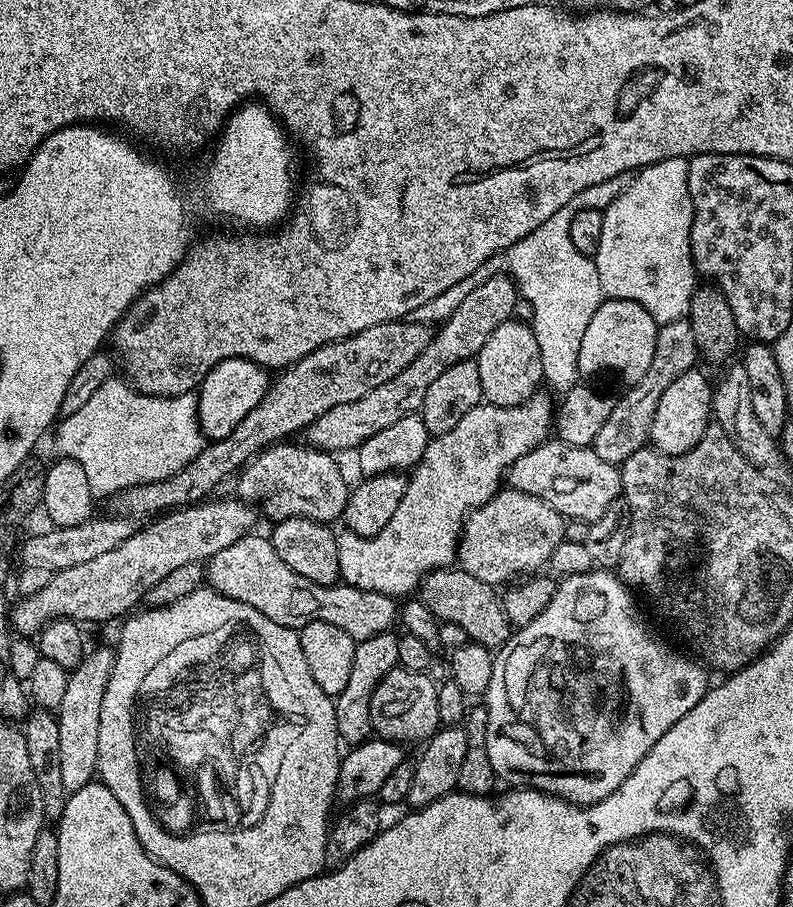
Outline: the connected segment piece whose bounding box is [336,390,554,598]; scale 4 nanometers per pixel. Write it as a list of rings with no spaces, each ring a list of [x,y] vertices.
[[[537,390],[518,406],[494,406],[481,402],[474,406],[474,410],[470,410],[470,414],[464,415],[455,426],[446,430],[446,434],[431,437],[426,446],[426,454],[422,454],[416,467],[411,469],[406,494],[402,494],[398,510],[394,510],[385,528],[378,530],[378,534],[373,536],[359,536],[347,530],[337,535],[340,580],[358,590],[404,598],[419,589],[420,581],[429,572],[455,565],[460,533],[464,531],[464,522],[468,519],[469,512],[481,508],[501,491],[502,481],[512,463],[549,439],[550,429],[554,424],[554,400],[551,398],[553,399],[547,391]]]

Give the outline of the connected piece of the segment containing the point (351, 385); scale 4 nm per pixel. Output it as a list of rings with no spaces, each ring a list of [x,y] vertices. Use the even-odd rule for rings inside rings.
[[[411,318],[391,320],[378,326],[370,326],[345,340],[323,344],[318,350],[306,354],[298,362],[288,365],[271,381],[265,396],[230,431],[228,437],[205,443],[195,458],[188,460],[170,478],[155,480],[149,484],[131,484],[120,492],[111,493],[111,511],[117,516],[153,517],[169,510],[198,504],[213,495],[212,492],[224,479],[235,477],[252,457],[274,444],[287,441],[296,431],[306,430],[326,410],[334,410],[342,402],[354,402],[374,386],[398,378],[422,350],[432,341],[433,329]]]

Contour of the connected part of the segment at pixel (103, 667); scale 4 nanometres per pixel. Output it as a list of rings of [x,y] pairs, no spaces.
[[[111,647],[96,648],[85,655],[83,662],[71,669],[66,682],[66,695],[58,709],[58,734],[62,749],[62,786],[65,793],[82,790],[82,786],[93,783],[98,773],[98,722],[102,718],[102,698],[110,674],[114,670],[116,653]]]

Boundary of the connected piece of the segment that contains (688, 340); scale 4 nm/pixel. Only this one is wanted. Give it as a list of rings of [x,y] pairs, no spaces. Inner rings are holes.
[[[687,319],[675,320],[669,324],[657,327],[656,341],[654,342],[654,359],[651,360],[646,374],[638,378],[638,382],[627,385],[623,389],[624,397],[617,399],[610,410],[610,418],[598,430],[598,438],[594,438],[591,448],[596,451],[598,458],[617,466],[626,462],[634,450],[645,447],[650,440],[650,429],[654,422],[654,410],[658,398],[683,372],[693,371],[695,360],[698,360],[696,339]]]

